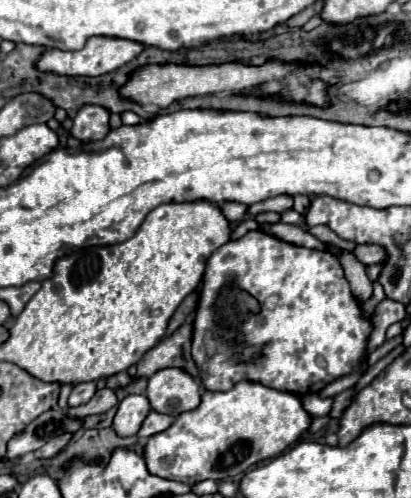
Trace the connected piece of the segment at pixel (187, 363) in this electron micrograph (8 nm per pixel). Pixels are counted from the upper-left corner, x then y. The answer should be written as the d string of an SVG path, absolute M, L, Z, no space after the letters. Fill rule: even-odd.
M182 324L174 334L166 336L144 354L144 358L138 362L138 378L150 378L154 372L170 366L182 368L198 378L198 368L190 356L190 342L192 324Z

